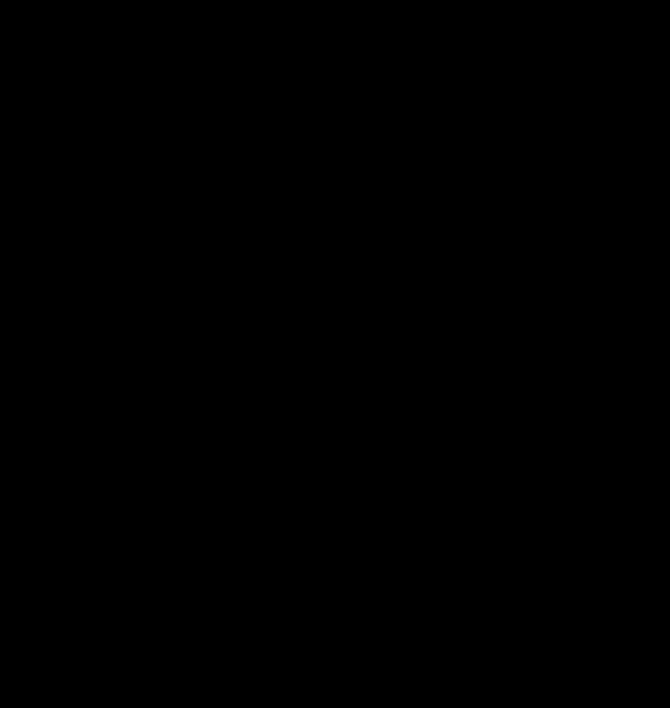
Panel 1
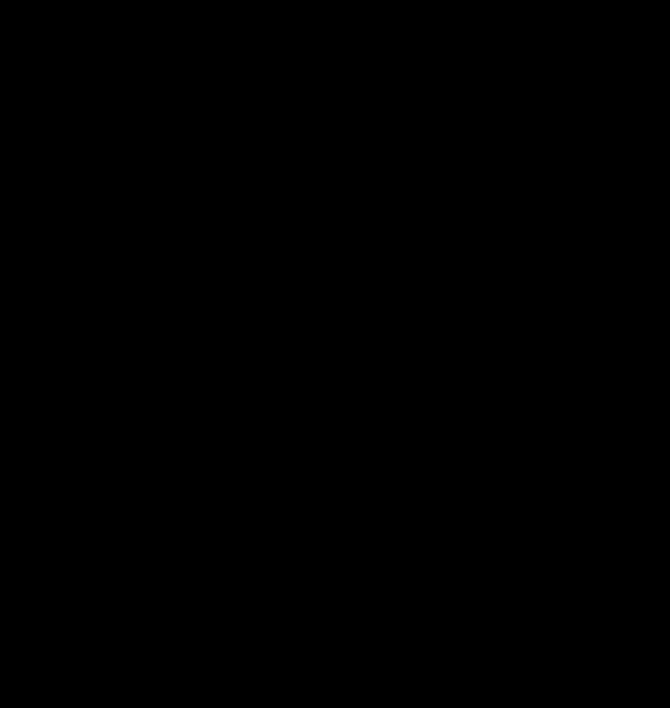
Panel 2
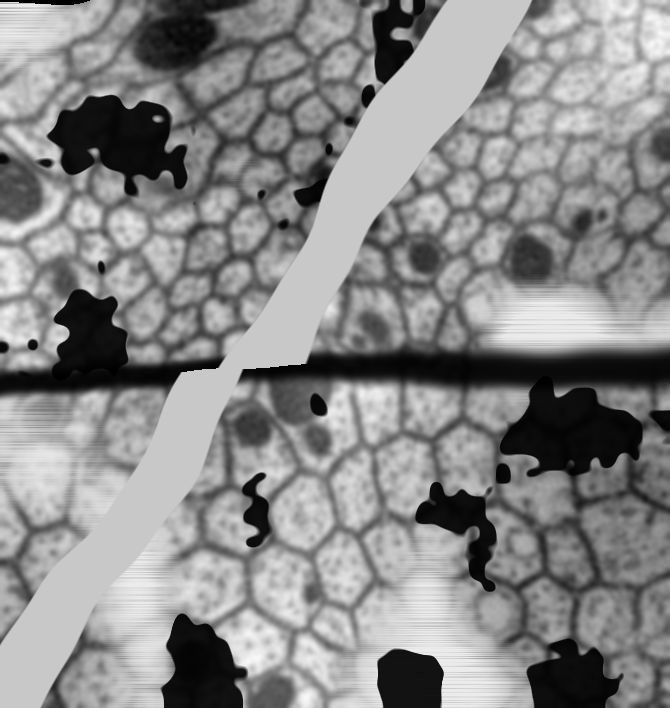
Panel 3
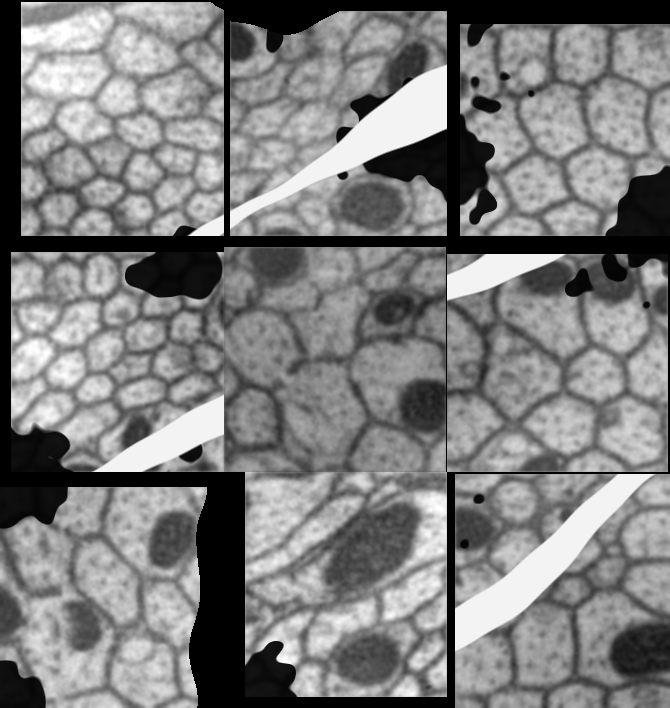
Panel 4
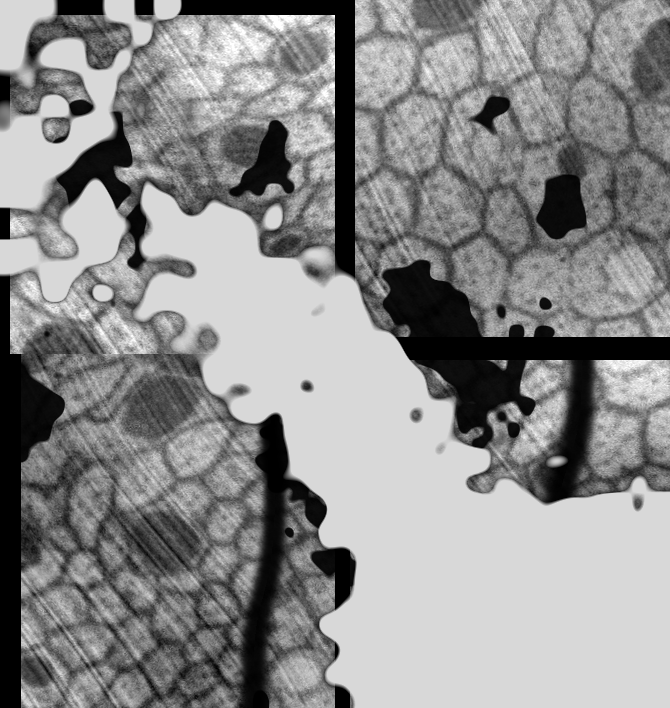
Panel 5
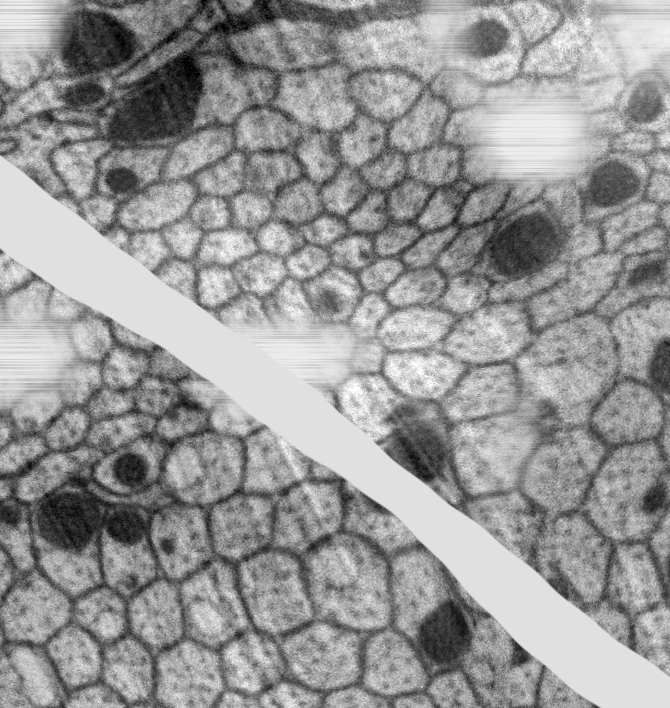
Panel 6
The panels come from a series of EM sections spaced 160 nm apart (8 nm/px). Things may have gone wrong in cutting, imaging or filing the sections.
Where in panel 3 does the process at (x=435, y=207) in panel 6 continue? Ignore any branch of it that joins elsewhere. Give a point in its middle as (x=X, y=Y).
(x=495, y=157)

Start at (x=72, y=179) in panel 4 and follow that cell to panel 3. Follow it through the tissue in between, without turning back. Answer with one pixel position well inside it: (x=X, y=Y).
(x=311, y=116)

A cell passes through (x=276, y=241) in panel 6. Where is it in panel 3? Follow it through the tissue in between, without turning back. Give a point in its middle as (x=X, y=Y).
(x=302, y=156)

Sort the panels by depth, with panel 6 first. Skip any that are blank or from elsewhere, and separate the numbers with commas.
6, 4, 5, 3

